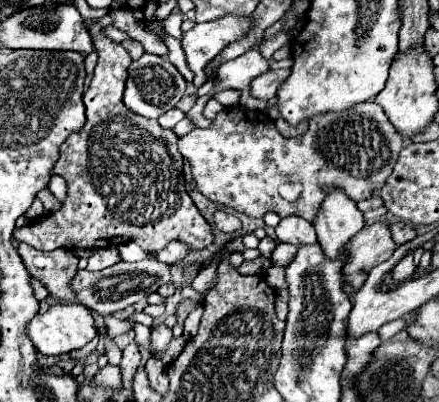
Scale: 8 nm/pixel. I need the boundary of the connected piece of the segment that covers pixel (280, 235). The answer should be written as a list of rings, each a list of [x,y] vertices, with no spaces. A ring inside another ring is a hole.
[[[283,217],[275,227],[275,233],[279,241],[293,243],[295,247],[299,247],[301,243],[317,243],[313,223],[303,217]]]

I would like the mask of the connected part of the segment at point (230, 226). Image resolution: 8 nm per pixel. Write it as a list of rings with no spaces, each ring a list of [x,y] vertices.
[[[223,209],[213,213],[213,223],[223,233],[233,233],[233,231],[241,229],[241,221],[235,215],[231,215],[229,211],[223,211]]]

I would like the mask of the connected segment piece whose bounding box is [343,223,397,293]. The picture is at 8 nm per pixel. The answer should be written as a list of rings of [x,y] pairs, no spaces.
[[[373,223],[369,227],[363,227],[351,241],[349,241],[349,259],[343,267],[345,281],[355,289],[357,293],[369,271],[377,267],[379,263],[387,261],[389,255],[395,251],[395,243],[391,239],[391,233],[387,229],[387,223]]]

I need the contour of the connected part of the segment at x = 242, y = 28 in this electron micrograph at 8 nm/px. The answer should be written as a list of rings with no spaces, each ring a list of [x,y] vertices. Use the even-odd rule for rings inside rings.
[[[233,13],[223,15],[221,19],[209,21],[209,23],[197,23],[191,31],[183,35],[183,49],[187,63],[191,71],[195,73],[195,87],[201,87],[207,83],[207,77],[201,75],[201,69],[207,61],[211,61],[217,53],[221,53],[223,47],[227,47],[233,41],[243,39],[251,29],[255,27],[253,17],[239,17]]]

